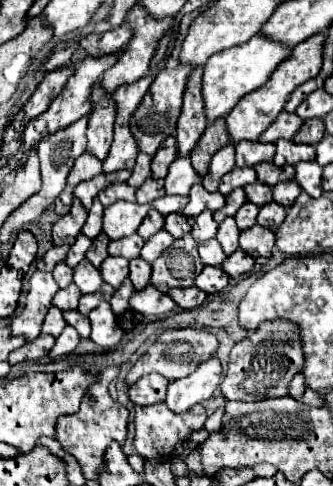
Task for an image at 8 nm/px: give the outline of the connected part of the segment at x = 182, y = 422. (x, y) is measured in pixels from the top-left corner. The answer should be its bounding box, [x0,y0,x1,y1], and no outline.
[135,402,207,458]

